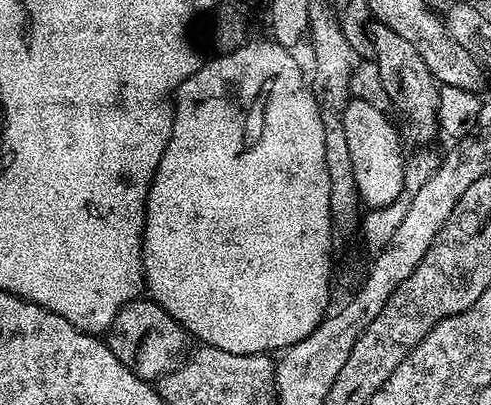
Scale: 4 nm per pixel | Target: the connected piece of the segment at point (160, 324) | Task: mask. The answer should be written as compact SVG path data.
M151 299L127 303L119 315L115 315L107 330L107 344L115 359L150 383L156 382L181 364L187 353L185 341L187 334L181 324L171 319L171 315L167 315L167 311L163 311L163 307Z

